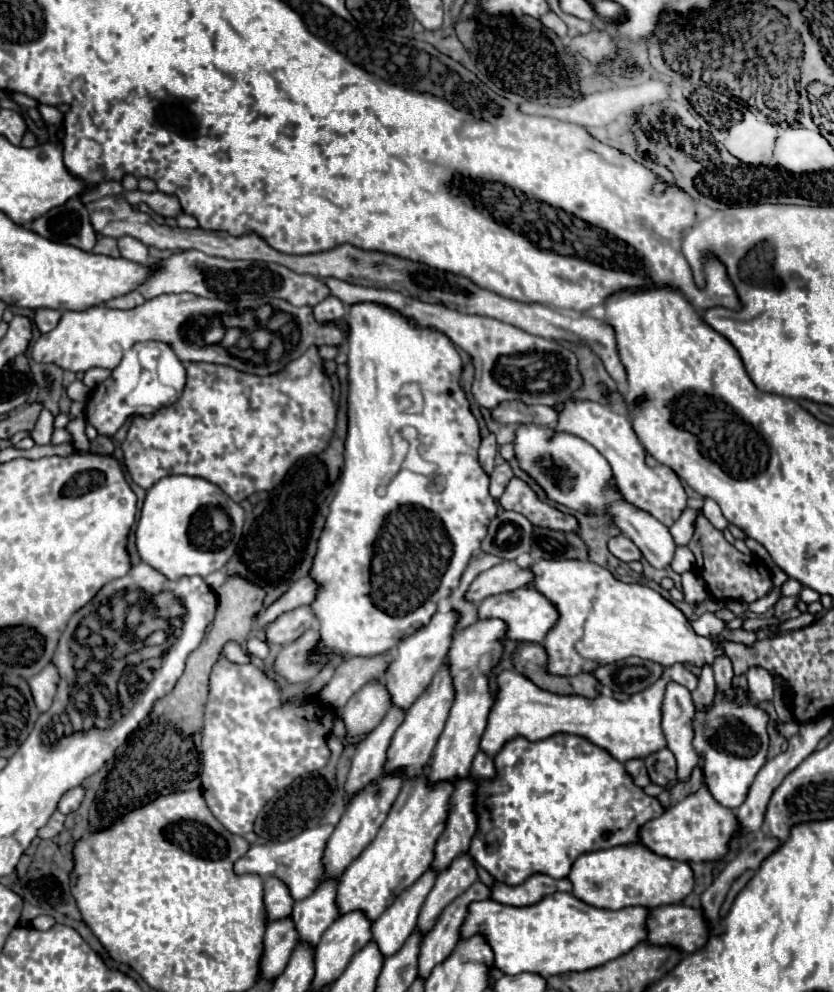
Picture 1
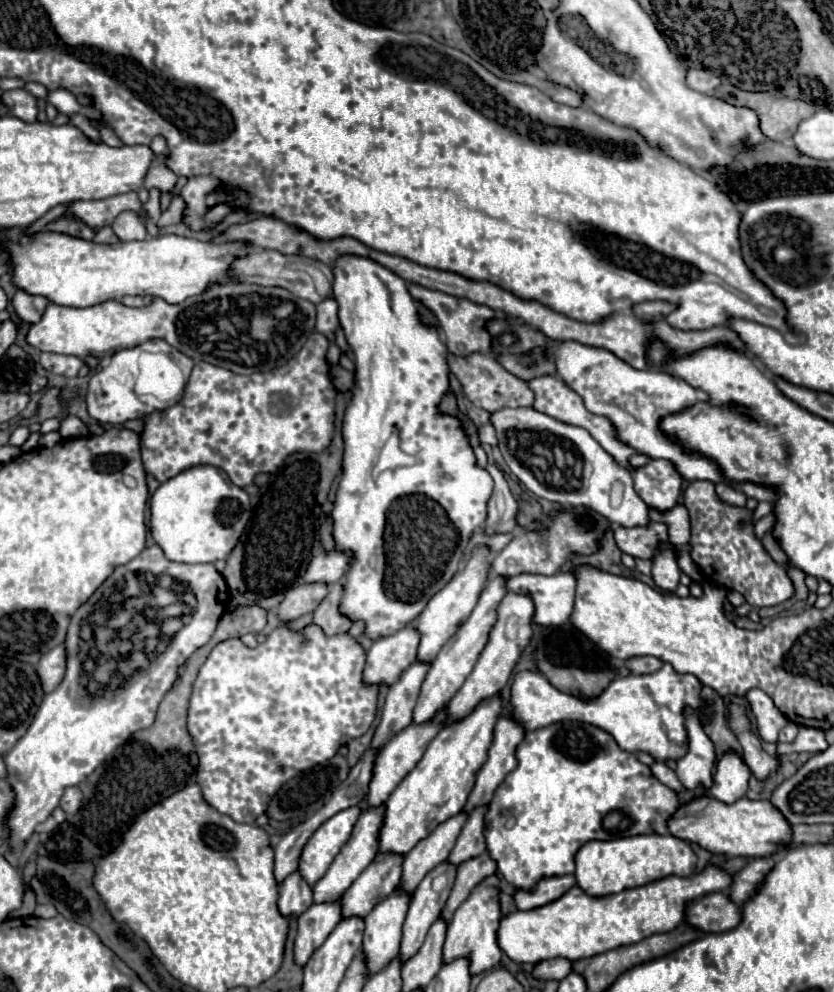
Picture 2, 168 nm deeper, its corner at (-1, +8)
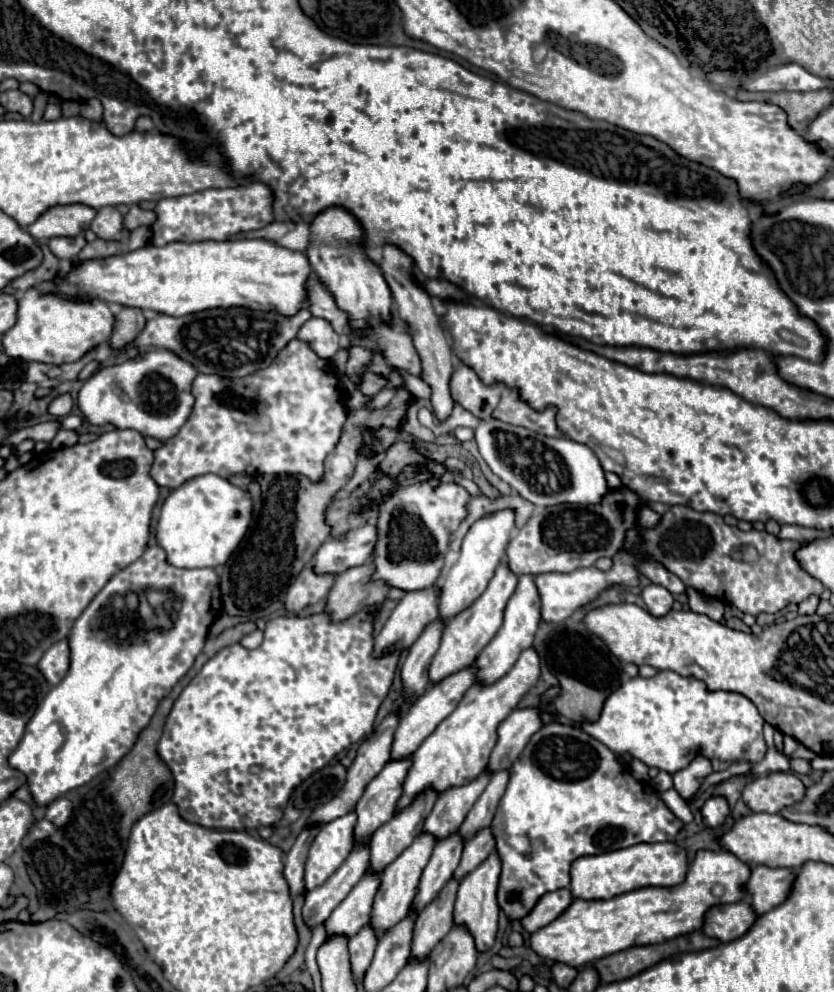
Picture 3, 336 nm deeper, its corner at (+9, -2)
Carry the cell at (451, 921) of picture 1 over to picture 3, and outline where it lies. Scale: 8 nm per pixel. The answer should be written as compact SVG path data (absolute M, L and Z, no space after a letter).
M489 828L481 830L479 834L475 834L471 840L465 842L465 848L463 848L463 856L461 856L461 862L453 874L455 880L463 880L469 872L473 872L473 868L477 868L477 864L485 862L489 852L495 848L495 840L493 840L493 834Z

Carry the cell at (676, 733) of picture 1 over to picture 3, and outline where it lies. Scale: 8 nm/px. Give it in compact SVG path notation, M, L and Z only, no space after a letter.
M695 756L687 768L673 774L675 790L681 794L683 800L689 800L709 774L711 774L711 760L705 756Z

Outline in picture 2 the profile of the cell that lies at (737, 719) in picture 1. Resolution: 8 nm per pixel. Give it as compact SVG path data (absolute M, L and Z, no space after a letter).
M735 754L723 756L717 762L717 770L713 776L713 786L711 786L711 796L723 804L737 802L747 792L749 776L751 776L751 772L739 756L735 756Z

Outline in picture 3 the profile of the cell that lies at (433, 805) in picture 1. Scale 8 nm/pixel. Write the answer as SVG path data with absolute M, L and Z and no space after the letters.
M529 648L521 652L517 664L495 684L481 686L475 682L465 692L455 712L447 716L411 756L411 768L403 780L403 794L397 802L395 814L409 808L409 804L413 804L413 800L425 790L435 790L437 794L441 794L445 792L445 788L457 788L457 784L469 784L473 776L481 776L487 766L489 754L497 742L497 726L513 712L521 696L537 682L537 678L539 656L533 648Z

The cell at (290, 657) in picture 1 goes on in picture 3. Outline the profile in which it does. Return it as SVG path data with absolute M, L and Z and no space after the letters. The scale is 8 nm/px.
M371 564L357 566L345 570L335 578L331 592L327 594L323 612L333 622L345 622L353 614L361 612L365 606L381 602L387 594L387 586L383 582L369 582L373 572Z

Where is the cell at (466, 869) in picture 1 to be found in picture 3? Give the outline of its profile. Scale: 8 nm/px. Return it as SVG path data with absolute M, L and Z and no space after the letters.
M497 772L491 776L487 788L483 790L479 800L475 802L475 806L467 814L465 822L461 824L461 832L465 832L465 842L469 840L469 836L473 836L473 832L479 832L481 828L489 828L495 808L505 792L507 782L509 782L509 772Z

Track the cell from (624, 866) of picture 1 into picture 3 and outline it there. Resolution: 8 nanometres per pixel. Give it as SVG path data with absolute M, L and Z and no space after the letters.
M673 842L635 844L629 848L581 856L571 864L571 894L581 900L609 900L613 896L645 888L645 886L677 886L687 874L687 854Z

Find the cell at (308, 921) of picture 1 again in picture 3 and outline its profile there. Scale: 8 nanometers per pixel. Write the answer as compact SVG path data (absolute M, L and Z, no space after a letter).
M411 760L387 762L385 768L369 782L365 794L357 802L357 824L355 824L355 844L357 840L371 838L371 834L393 818L395 804L401 796L401 784L411 766Z

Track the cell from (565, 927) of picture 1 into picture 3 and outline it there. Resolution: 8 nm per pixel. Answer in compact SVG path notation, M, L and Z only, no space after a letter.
M701 850L683 884L671 888L639 888L609 900L573 900L557 920L533 932L529 944L531 950L543 958L579 968L631 946L659 944L699 930L705 912L713 904L731 904L745 896L741 888L747 880L749 866L731 852Z

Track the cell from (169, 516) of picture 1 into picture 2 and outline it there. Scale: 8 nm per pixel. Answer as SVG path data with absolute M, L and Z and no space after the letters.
M195 466L183 476L163 482L151 498L151 534L167 558L185 564L225 560L235 548L247 520L249 494L233 486L227 474L215 466Z

